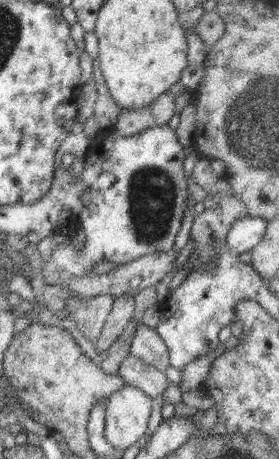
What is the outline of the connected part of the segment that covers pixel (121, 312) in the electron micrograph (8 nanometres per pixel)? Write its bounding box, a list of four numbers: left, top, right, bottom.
[95,294,135,350]

